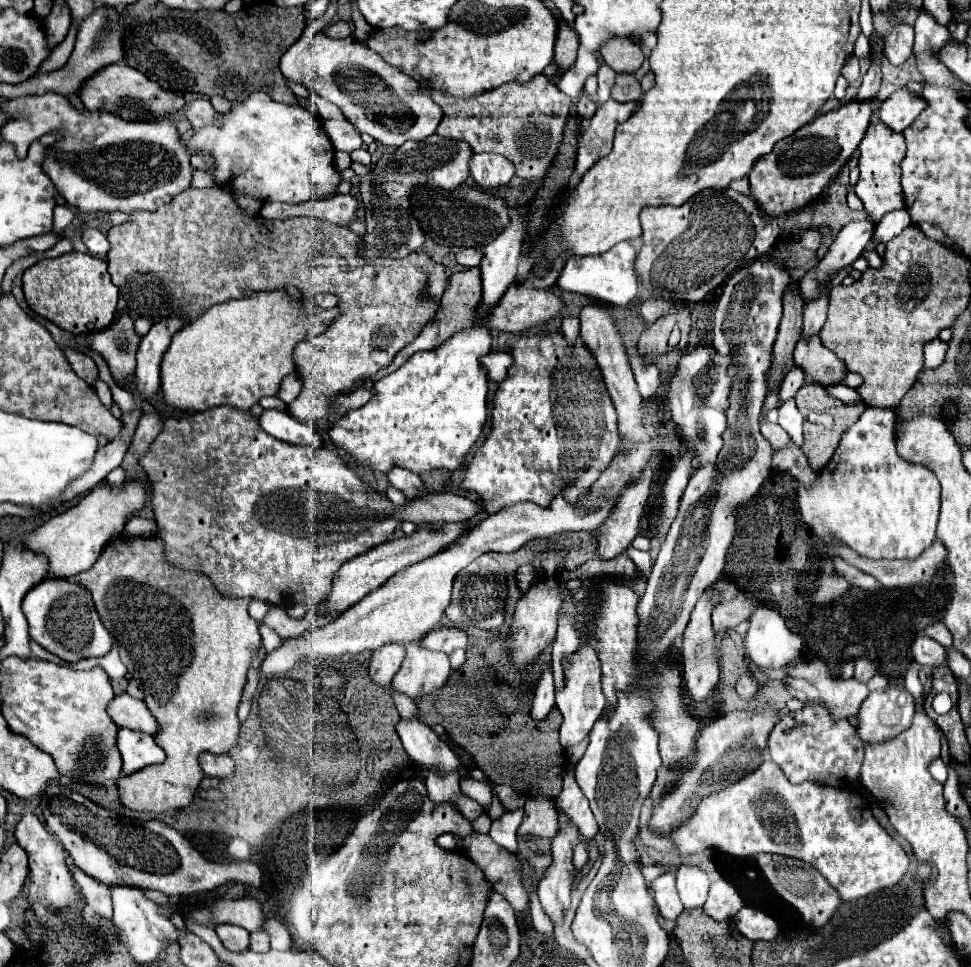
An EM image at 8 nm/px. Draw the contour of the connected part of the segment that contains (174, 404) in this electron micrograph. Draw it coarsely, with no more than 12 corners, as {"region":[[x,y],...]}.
{"region":[[247,292],[183,326],[167,406],[249,410],[295,372],[313,302]]}

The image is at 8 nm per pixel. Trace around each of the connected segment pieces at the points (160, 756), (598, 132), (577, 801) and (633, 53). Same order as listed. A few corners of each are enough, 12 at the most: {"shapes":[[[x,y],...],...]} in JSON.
{"shapes":[[[121,728],[117,748],[127,776],[163,764],[165,752],[151,736]],[[607,100],[579,138],[575,182],[611,152],[635,104]],[[569,760],[555,804],[571,816],[583,838],[599,832]],[[609,40],[601,58],[615,72],[637,72],[643,52],[629,40]]]}

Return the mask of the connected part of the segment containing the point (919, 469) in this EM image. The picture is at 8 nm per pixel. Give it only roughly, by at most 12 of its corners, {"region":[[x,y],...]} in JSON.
{"region":[[867,408],[811,488],[803,522],[873,560],[917,558],[939,482]]}

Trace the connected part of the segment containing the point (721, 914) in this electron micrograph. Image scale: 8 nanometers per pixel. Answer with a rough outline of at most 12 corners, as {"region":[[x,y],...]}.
{"region":[[729,882],[711,884],[703,912],[733,920],[743,899]]}

